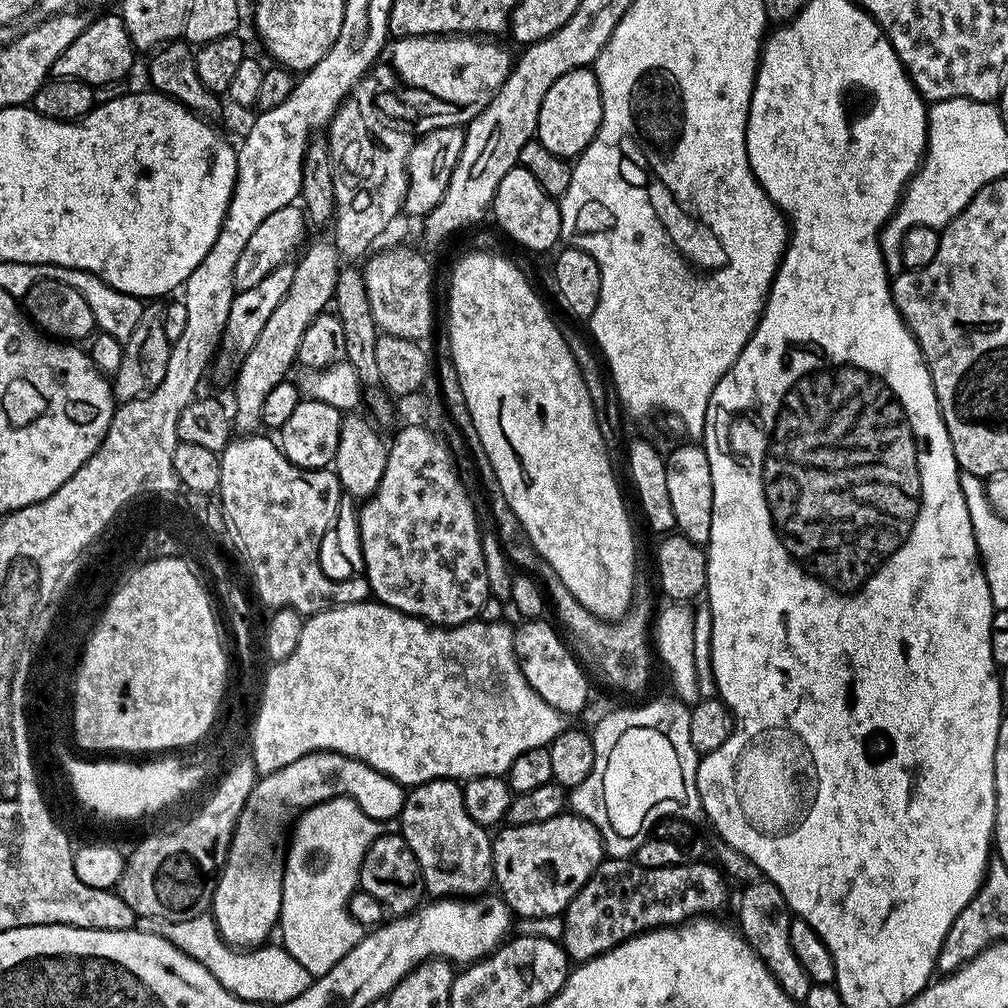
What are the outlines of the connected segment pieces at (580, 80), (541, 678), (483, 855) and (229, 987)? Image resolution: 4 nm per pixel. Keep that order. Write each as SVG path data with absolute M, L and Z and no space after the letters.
M591 67L575 68L570 70L570 74L562 74L562 78L558 78L558 82L546 90L546 98L542 98L542 110L538 110L535 139L540 140L550 154L576 158L586 150L586 146L590 146L601 122L602 98L595 71Z
M544 618L524 620L521 623L521 628L515 629L514 650L516 656L520 659L522 674L526 678L526 682L530 682L530 686L538 694L538 698L542 698L542 702L554 706L554 710L558 710L565 717L572 716L575 712L582 711L588 704L588 680L584 677L579 662L572 657L571 650L560 641L559 634L546 621L547 619Z
M431 780L415 785L405 795L398 823L400 835L418 858L424 891L429 897L475 898L493 887L493 837L487 827L470 818L463 804L463 787L457 781Z
M208 914L189 920L141 919L138 928L142 932L159 932L174 946L178 946L178 950L182 950L203 968L210 970L210 974L214 974L214 978L218 978L218 982L222 982L222 986L228 992L233 992L239 1000L255 1000L260 1006L278 1006L282 1002L298 998L298 994L306 991L314 979L306 970L306 966L295 960L283 946L256 949L253 947L251 950L233 948L221 938L215 920Z

